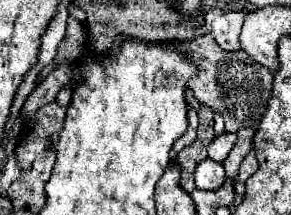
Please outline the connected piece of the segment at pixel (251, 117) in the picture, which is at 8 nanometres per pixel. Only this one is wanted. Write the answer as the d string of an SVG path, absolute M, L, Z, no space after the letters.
M209 34L189 40L187 44L183 44L183 50L191 54L195 66L199 68L197 78L191 78L189 88L193 90L199 102L207 104L213 112L225 118L225 132L239 132L241 128L255 128L271 98L271 84L273 84L271 70L255 62L243 50L237 50L237 52L221 50Z

